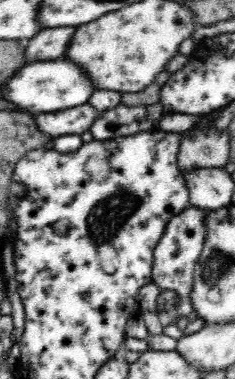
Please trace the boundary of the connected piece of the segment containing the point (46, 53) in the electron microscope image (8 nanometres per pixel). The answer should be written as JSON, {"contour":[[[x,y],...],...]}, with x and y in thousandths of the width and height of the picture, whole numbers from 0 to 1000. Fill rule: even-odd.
{"contour":[[[315,74],[179,79],[136,106],[111,108],[119,111],[119,116],[106,116],[111,158],[136,166],[153,158],[238,158],[238,153],[272,148],[306,95],[315,95]]]}

